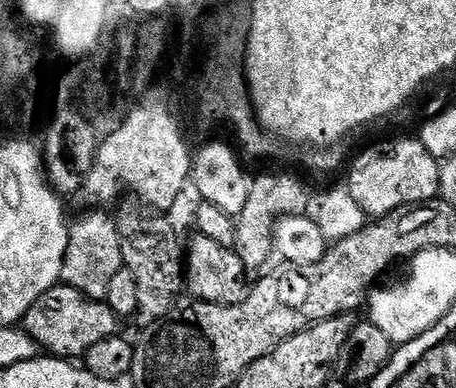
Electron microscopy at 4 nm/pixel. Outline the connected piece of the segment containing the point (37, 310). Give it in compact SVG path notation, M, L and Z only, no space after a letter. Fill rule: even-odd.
M59 283L32 303L20 325L37 343L39 350L59 359L82 359L95 343L119 332L120 318L107 307L105 301L92 301L72 286Z

